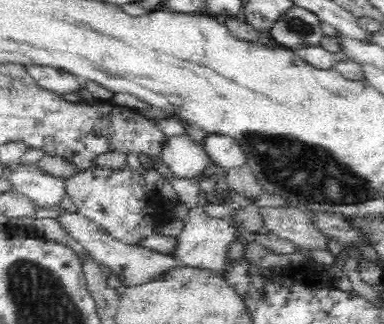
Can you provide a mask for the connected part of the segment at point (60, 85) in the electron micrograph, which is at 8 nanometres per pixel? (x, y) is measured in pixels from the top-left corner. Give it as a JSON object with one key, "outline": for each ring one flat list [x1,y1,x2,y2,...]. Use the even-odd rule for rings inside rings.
{"outline":[[30,64,26,69,40,87,56,94,74,93,82,87,81,80,65,69,60,70,38,64]]}

